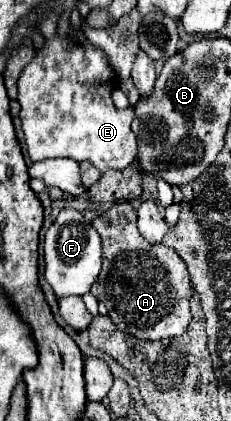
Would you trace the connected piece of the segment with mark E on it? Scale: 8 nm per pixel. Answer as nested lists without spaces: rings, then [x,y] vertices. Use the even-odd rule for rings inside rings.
[[[54,38],[48,40],[42,50],[36,52],[36,58],[24,68],[18,80],[18,102],[22,106],[20,120],[26,136],[28,156],[32,162],[46,158],[74,158],[80,162],[90,162],[102,174],[108,170],[124,170],[138,160],[138,144],[132,132],[134,108],[118,110],[110,98],[112,88],[116,86],[116,76],[108,64],[108,58],[94,48],[90,42],[76,46],[70,40]]]

